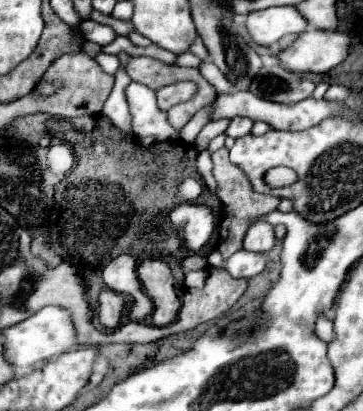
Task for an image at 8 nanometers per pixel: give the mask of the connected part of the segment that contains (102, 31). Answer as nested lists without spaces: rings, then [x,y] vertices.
[[[91,19],[81,22],[80,28],[85,40],[100,46],[111,44],[116,38],[116,33],[110,26],[99,24]]]

